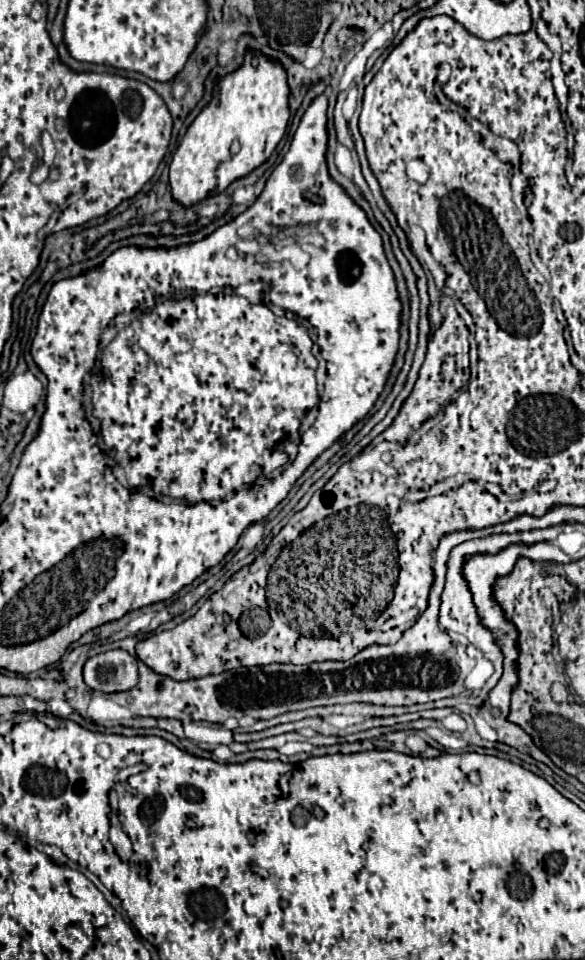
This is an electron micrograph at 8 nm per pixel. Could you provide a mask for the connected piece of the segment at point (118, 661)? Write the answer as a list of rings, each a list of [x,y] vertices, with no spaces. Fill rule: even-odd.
[[[124,649],[94,655],[84,665],[84,683],[105,694],[130,691],[138,683],[136,659]]]

